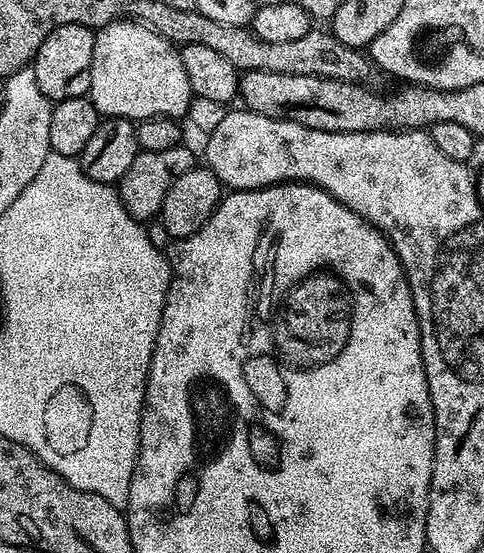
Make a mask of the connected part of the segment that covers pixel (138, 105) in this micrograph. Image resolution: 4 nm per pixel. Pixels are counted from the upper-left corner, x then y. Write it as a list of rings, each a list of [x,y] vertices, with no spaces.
[[[113,20],[97,29],[88,75],[88,95],[102,118],[135,122],[153,116],[182,118],[190,108],[192,93],[188,74],[184,74],[181,51],[134,20]]]

